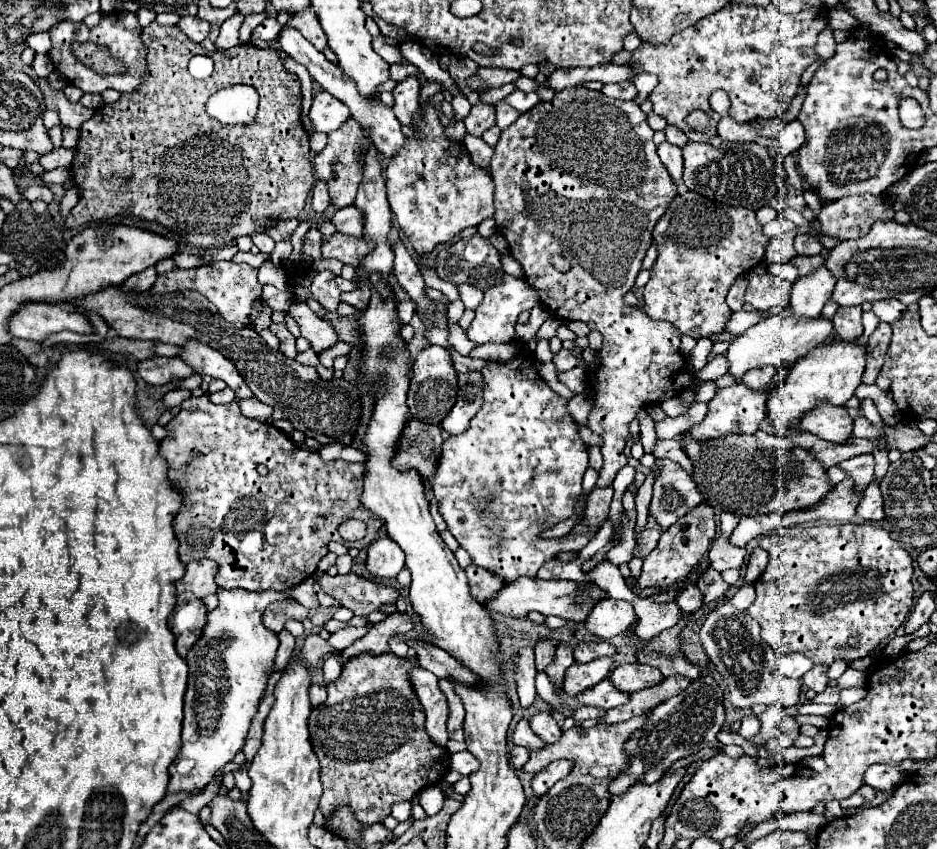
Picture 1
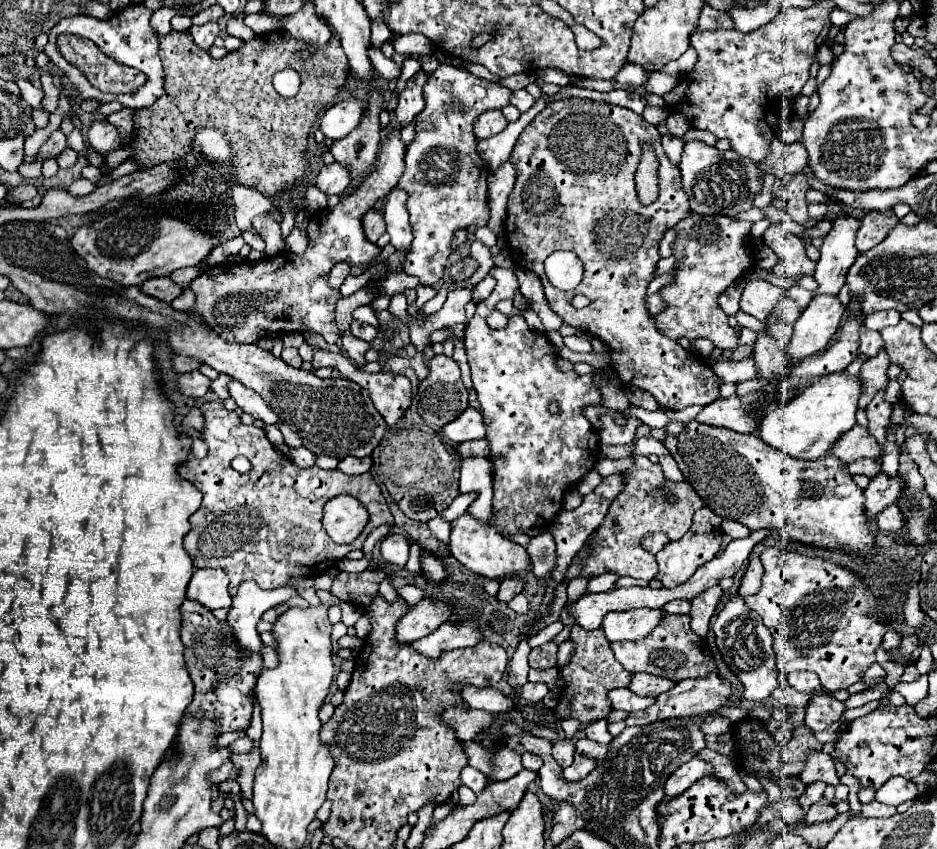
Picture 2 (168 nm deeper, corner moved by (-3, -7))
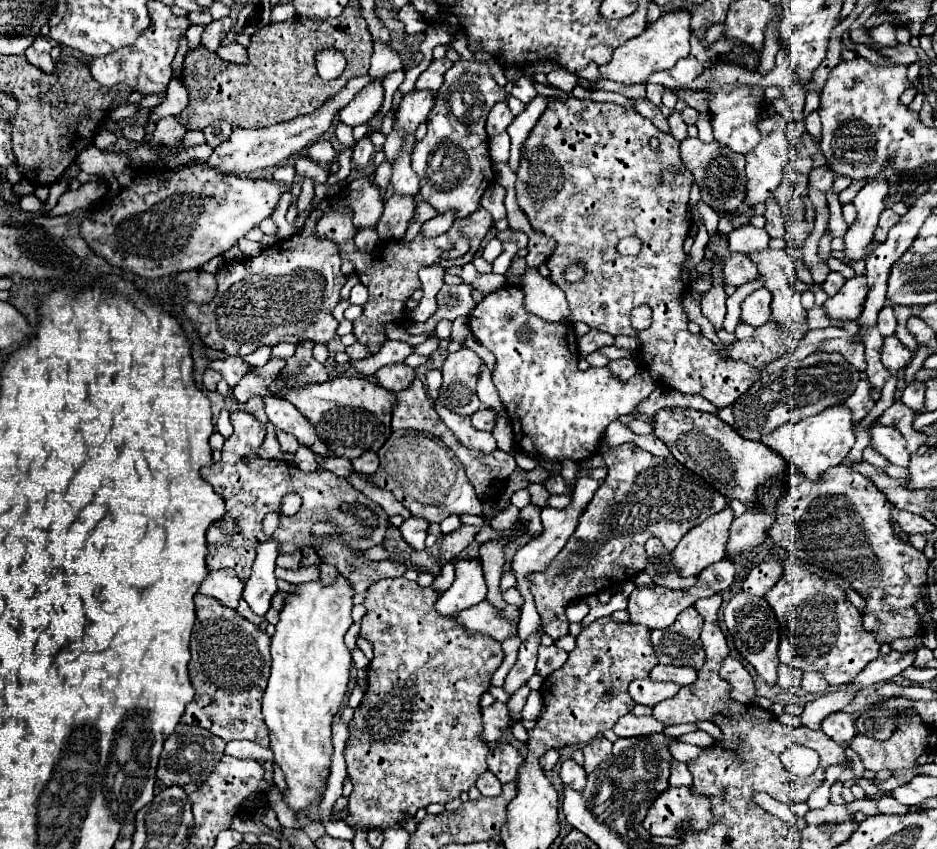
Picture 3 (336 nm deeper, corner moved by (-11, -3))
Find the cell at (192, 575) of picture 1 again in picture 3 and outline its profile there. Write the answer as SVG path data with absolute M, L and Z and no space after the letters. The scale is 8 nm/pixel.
M230 568L208 572L206 580L200 584L198 592L204 596L212 596L220 600L228 608L236 608L238 600L242 598L242 582L238 580L236 572Z

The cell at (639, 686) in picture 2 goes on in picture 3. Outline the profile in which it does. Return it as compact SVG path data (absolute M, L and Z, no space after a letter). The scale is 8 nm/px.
M654 666L650 676L652 682L676 682L680 686L684 684L692 684L696 680L696 670L692 668L678 668L678 666Z

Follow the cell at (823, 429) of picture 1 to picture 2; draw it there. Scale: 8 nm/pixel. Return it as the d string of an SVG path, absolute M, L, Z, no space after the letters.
M854 426L850 432L846 432L836 446L830 450L832 456L840 458L842 462L850 464L854 460L860 458L872 458L872 460L880 460L880 444L876 442L876 438L868 432L868 428L864 426Z

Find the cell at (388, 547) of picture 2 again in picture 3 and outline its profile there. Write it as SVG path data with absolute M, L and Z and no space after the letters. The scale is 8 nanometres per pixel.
M408 518L404 520L404 524L400 526L400 532L404 536L404 540L418 552L424 550L424 540L426 540L426 528L428 524L420 518Z

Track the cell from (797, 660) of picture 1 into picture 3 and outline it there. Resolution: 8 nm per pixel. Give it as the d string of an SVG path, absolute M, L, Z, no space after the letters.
M804 672L804 676L802 676L802 690L804 692L826 692L828 690L828 682L824 682L822 674Z

